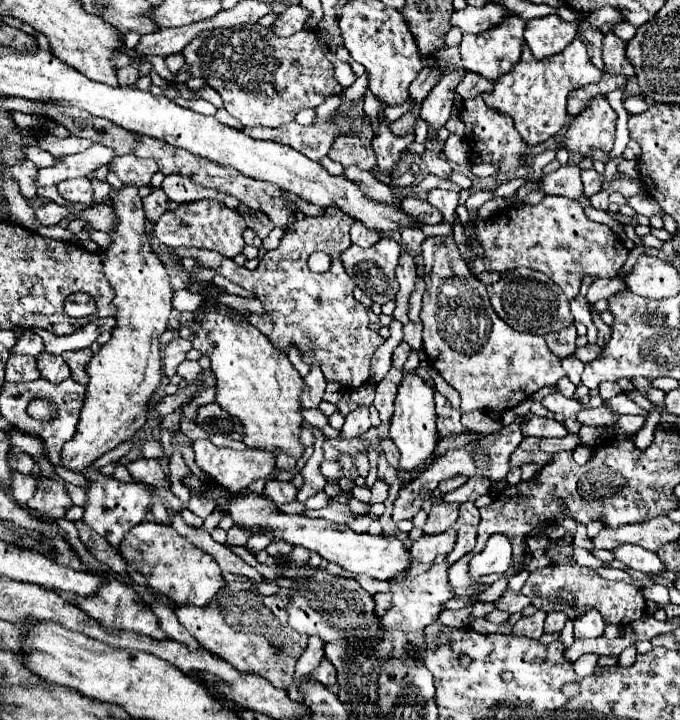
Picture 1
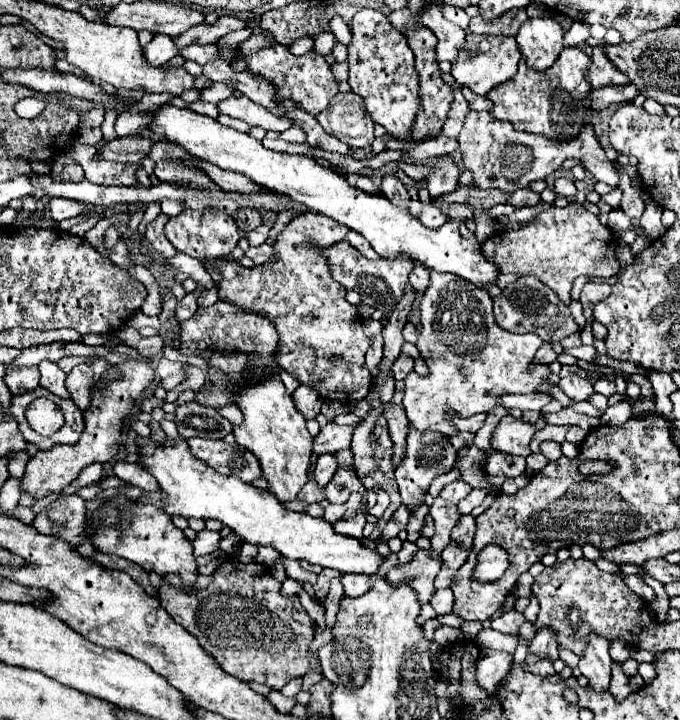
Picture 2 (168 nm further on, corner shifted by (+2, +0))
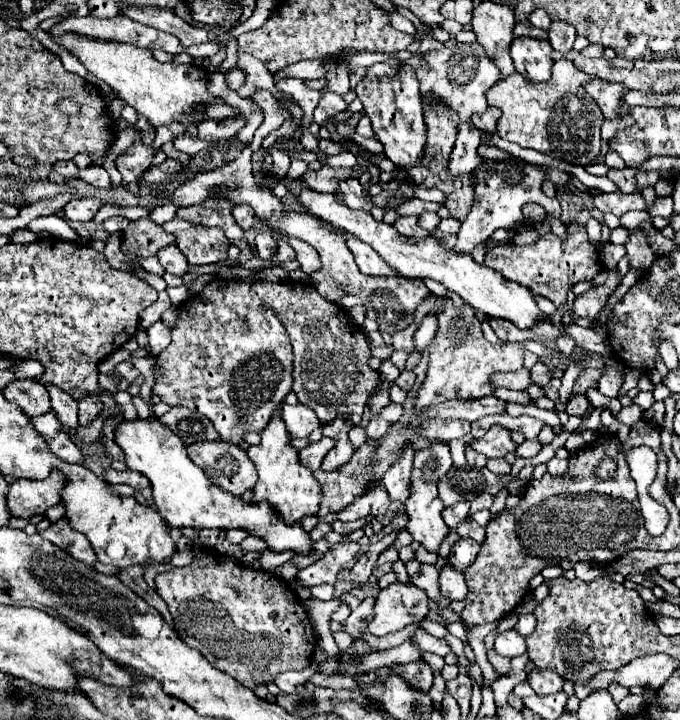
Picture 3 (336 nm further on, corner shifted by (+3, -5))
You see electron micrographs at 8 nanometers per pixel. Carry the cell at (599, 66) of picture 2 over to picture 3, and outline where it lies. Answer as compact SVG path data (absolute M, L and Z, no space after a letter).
M594 77L592 81L586 83L586 93L598 103L606 119L616 119L622 109L622 95L624 95L624 85L622 83L610 83L600 77Z

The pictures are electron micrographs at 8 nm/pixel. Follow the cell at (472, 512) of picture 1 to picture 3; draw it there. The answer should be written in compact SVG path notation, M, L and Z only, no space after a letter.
M462 537L458 539L452 549L450 549L450 555L448 555L448 561L452 563L452 567L456 567L458 571L464 571L478 555L478 543L470 537Z

